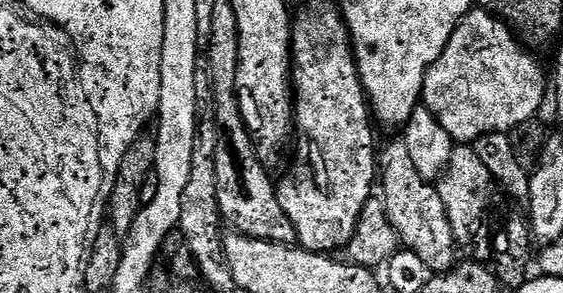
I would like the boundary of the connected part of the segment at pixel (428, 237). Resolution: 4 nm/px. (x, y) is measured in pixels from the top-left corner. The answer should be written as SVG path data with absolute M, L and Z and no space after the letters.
M411 167L405 169L383 170L382 185L384 181L384 197L382 204L387 216L387 223L396 230L403 248L426 263L433 274L439 275L448 272L457 264L456 252L458 246L456 236L448 222L446 207L440 198L439 188L428 181L418 171Z

